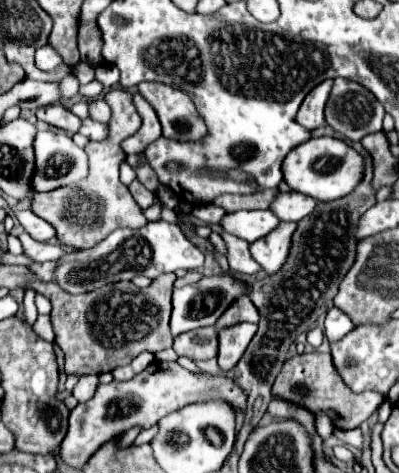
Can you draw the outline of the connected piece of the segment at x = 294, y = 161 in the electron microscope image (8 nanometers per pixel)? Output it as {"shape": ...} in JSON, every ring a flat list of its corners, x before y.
{"shape":[[310,138,308,142,300,144,286,156,282,164,284,182,306,196,316,198,318,202,330,202,348,196,352,190,358,188,364,176,364,160,362,156,344,140,338,138]]}

